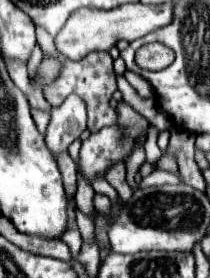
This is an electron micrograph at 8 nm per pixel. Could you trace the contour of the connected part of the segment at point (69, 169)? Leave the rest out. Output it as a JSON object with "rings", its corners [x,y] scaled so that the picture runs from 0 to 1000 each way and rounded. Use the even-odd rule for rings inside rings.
{"rings":[[[305,543],[305,558],[267,558],[267,586],[276,586],[276,608],[295,622],[314,701],[324,701],[324,716],[352,716],[352,694],[362,694],[362,586],[324,558],[324,543]]]}

